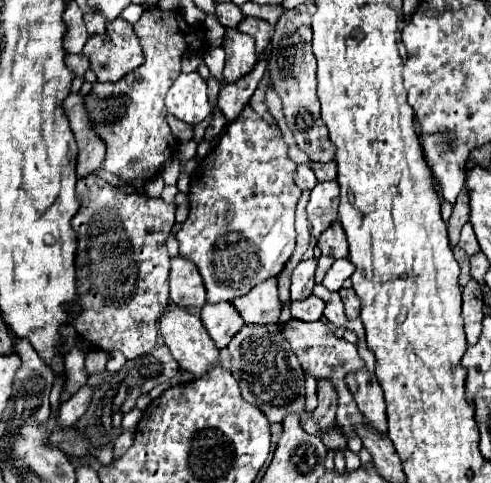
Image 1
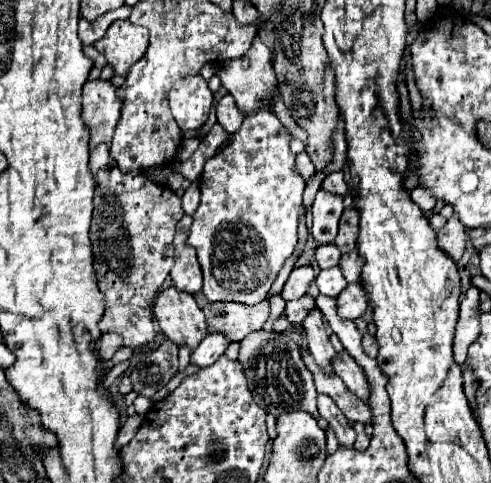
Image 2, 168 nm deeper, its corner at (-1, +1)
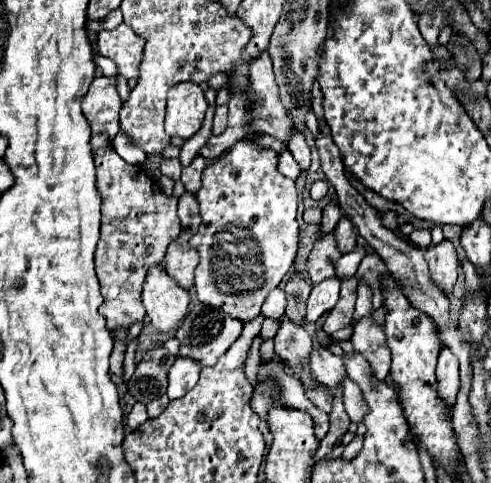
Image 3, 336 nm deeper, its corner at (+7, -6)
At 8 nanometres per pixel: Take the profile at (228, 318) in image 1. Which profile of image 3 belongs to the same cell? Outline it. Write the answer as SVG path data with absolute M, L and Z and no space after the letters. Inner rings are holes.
M176 359L176 363L168 371L168 397L180 399L182 395L186 395L198 381L200 369L202 367L192 359Z

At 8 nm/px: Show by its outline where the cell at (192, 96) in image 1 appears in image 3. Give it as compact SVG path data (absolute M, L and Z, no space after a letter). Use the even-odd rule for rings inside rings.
M178 83L168 91L166 133L170 137L190 139L202 127L208 103L204 91L196 83Z

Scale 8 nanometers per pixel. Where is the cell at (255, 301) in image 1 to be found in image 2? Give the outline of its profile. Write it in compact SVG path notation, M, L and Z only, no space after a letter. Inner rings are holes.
M208 302L202 308L210 332L222 332L230 342L238 342L254 330L260 330L270 316L270 302L260 304L236 304L236 302Z

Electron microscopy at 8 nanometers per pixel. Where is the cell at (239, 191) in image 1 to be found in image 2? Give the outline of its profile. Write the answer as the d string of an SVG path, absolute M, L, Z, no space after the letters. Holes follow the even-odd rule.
M266 108L246 116L228 144L204 164L198 180L200 206L186 242L196 248L204 272L202 292L208 302L262 302L296 248L296 226L306 182L294 170L290 138L278 116Z

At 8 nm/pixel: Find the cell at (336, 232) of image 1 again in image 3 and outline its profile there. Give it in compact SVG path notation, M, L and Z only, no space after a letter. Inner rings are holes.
M342 217L338 227L334 229L334 237L338 241L338 249L342 253L350 253L356 247L356 237L358 237L354 223L348 217Z

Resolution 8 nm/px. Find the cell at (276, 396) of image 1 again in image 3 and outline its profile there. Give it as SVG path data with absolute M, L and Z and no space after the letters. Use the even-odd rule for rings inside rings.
M274 357L270 363L262 363L258 379L260 383L254 389L250 405L262 421L266 421L266 411L272 405L288 405L294 409L304 409L314 419L316 439L320 441L324 439L324 435L328 433L328 413L320 411L310 403L310 399L304 393L304 385L286 369L282 361Z

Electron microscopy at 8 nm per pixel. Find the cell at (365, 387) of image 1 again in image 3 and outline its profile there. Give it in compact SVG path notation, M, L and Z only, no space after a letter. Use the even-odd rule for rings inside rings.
M314 349L310 355L310 367L312 367L312 379L320 381L320 385L326 385L330 389L336 389L346 375L346 367L342 357L336 357L328 349Z

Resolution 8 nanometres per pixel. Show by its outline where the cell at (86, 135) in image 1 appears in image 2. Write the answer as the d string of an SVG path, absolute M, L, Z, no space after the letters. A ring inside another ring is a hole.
M92 80L82 90L82 120L90 130L90 150L98 144L112 142L114 128L120 118L122 100L116 96L116 86L104 80Z

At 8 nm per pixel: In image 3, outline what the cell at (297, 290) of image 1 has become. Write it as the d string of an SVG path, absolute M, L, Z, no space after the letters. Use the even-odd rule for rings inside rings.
M278 287L274 289L268 299L264 301L264 307L262 307L262 313L264 317L270 317L270 319L278 319L284 315L284 309L286 309L286 297L284 297L284 291Z

